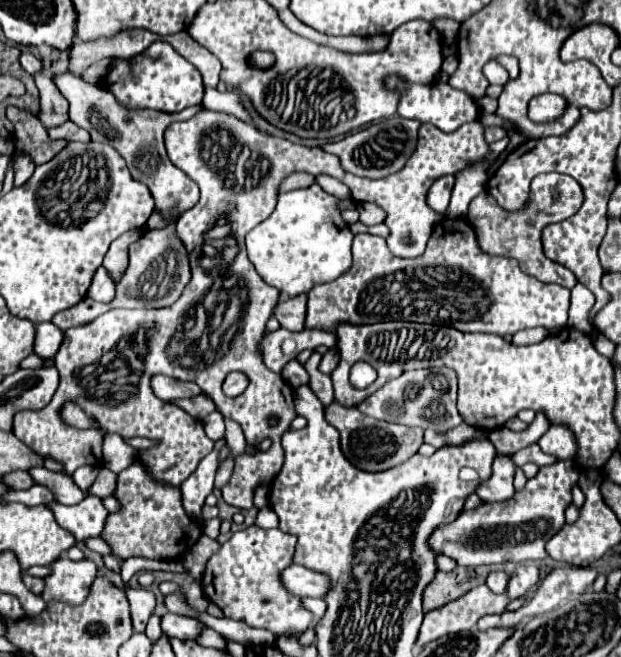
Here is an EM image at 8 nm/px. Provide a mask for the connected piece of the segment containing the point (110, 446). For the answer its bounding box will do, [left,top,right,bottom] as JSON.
[103,434,139,474]

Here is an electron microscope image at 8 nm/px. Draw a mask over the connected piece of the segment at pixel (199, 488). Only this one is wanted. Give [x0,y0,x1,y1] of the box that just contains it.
[181,438,225,522]

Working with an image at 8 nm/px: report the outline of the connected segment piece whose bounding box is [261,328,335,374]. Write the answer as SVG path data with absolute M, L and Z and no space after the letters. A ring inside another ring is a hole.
M279 328L277 332L267 332L267 336L263 338L263 362L269 370L281 374L283 366L291 360L297 358L297 354L301 350L315 350L317 346L335 346L335 334L331 332L319 332L319 330L311 330L311 332L289 332Z

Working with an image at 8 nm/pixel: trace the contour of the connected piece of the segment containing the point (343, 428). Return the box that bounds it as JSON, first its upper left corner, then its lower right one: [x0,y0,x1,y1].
[325,404,423,472]

